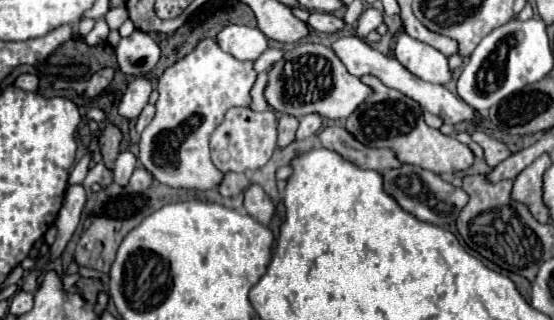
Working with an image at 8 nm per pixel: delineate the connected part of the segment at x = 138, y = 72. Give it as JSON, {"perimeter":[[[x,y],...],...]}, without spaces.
{"perimeter":[[[135,30],[129,38],[121,38],[119,46],[115,46],[115,54],[121,72],[131,76],[145,76],[161,58],[155,40],[141,30]]]}

